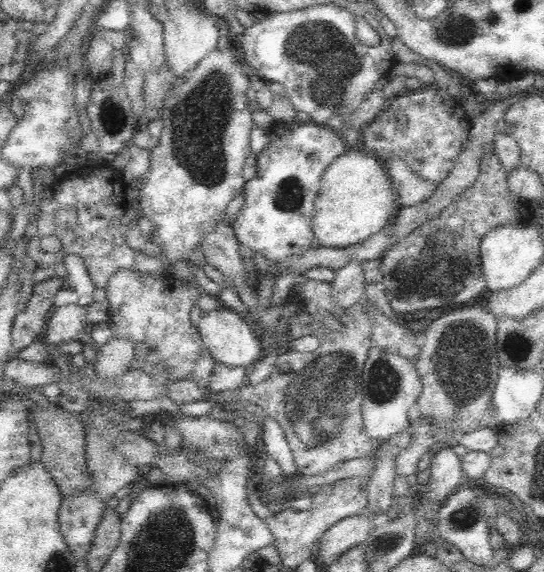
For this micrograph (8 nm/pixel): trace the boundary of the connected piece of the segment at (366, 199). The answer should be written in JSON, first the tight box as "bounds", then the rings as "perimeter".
{"bounds":[315,151,401,249],"perimeter":[[[347,151],[337,157],[337,161],[333,161],[323,173],[319,197],[315,201],[315,239],[319,239],[325,249],[347,249],[351,245],[365,243],[401,211],[391,185],[391,177],[381,159],[359,151]]]}

